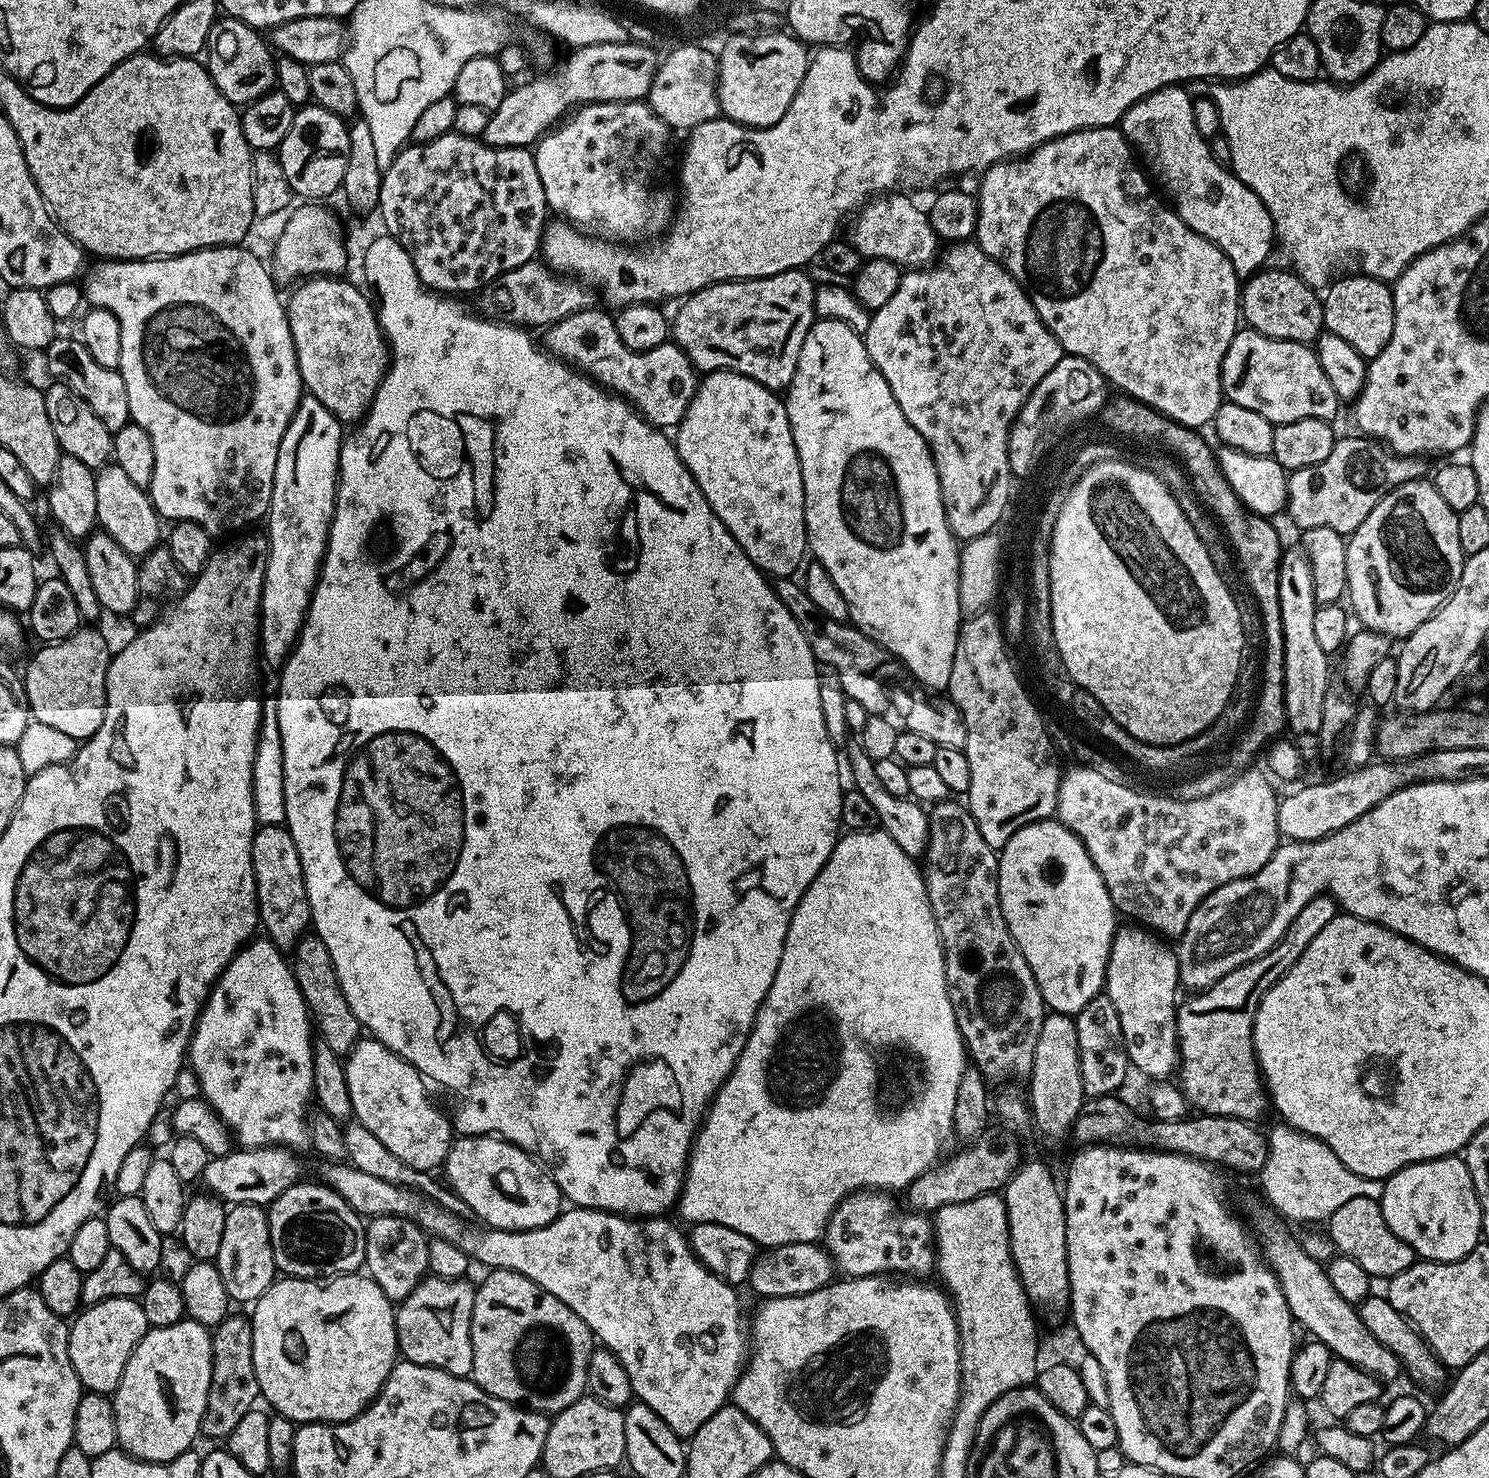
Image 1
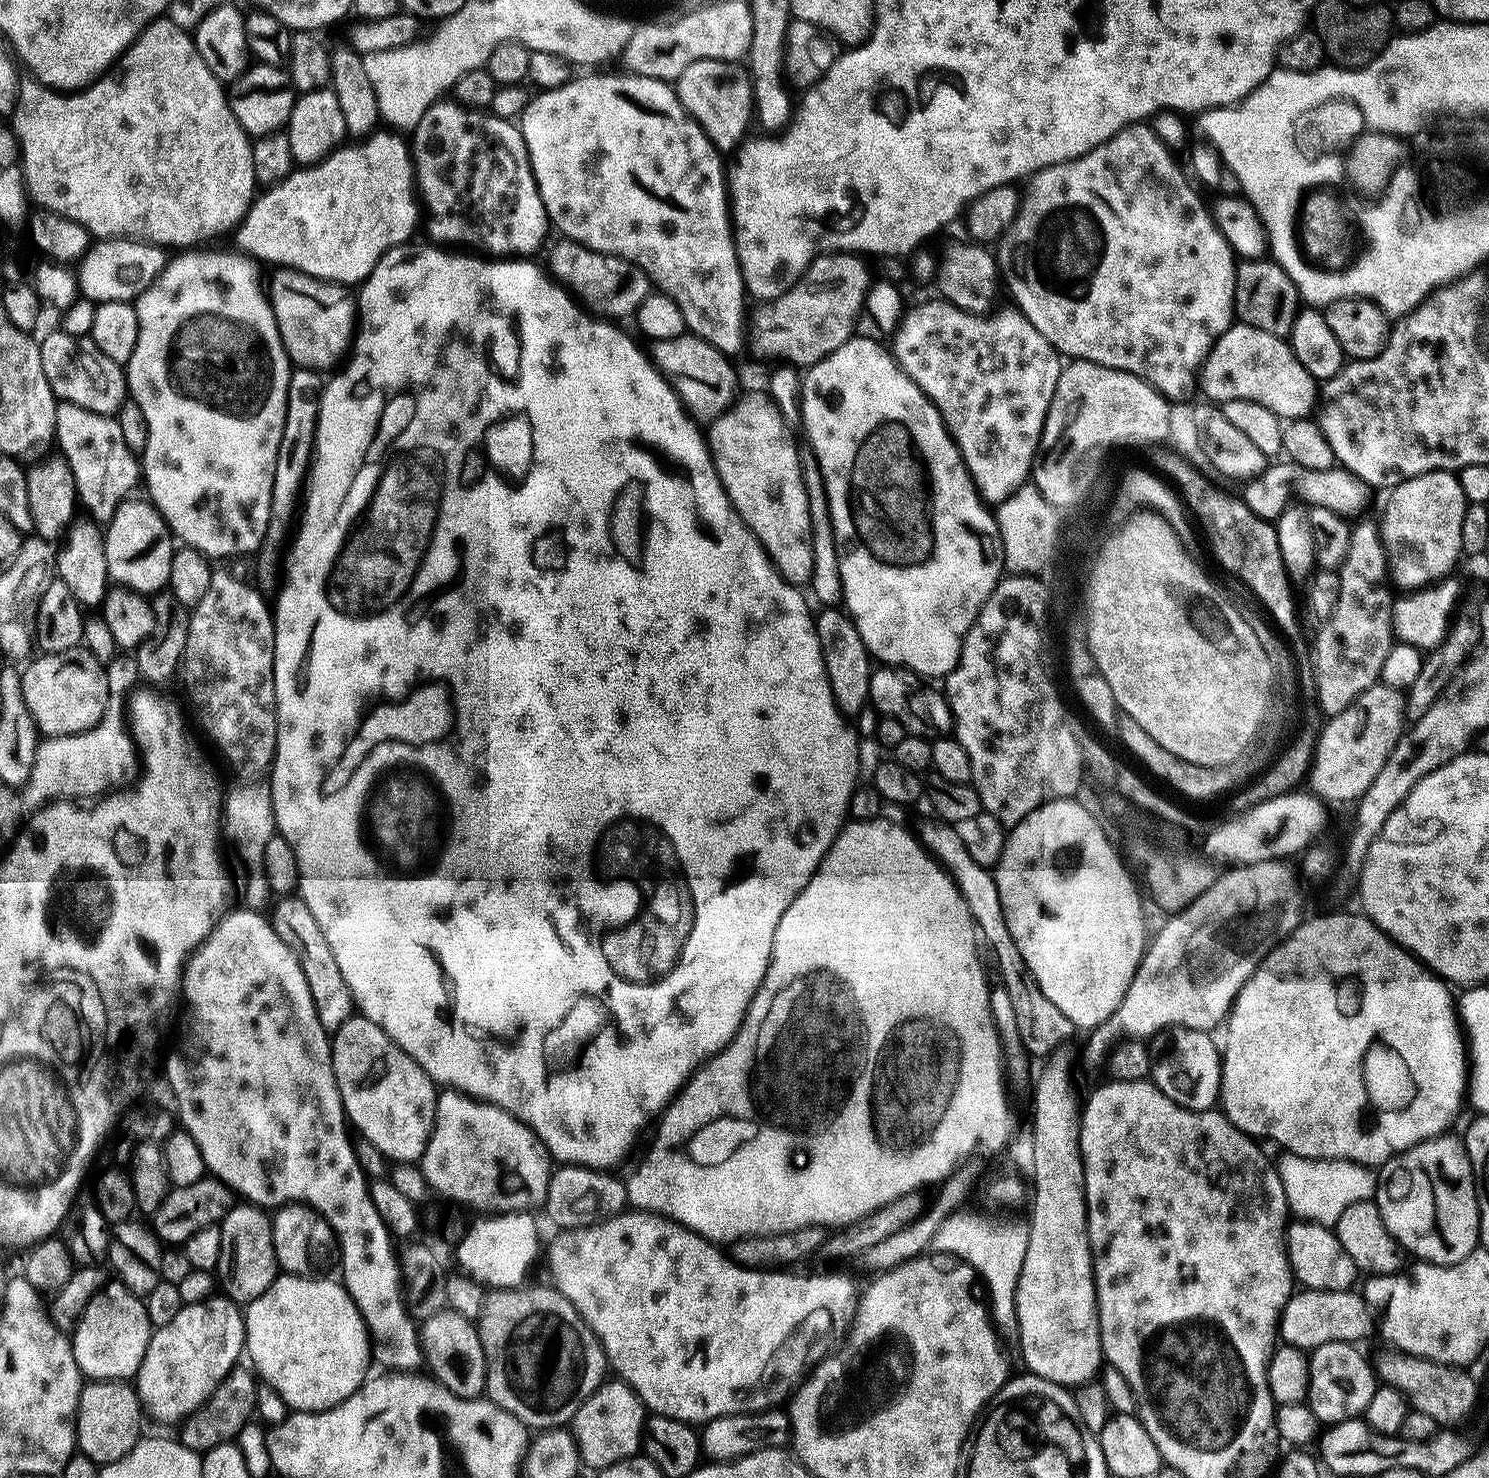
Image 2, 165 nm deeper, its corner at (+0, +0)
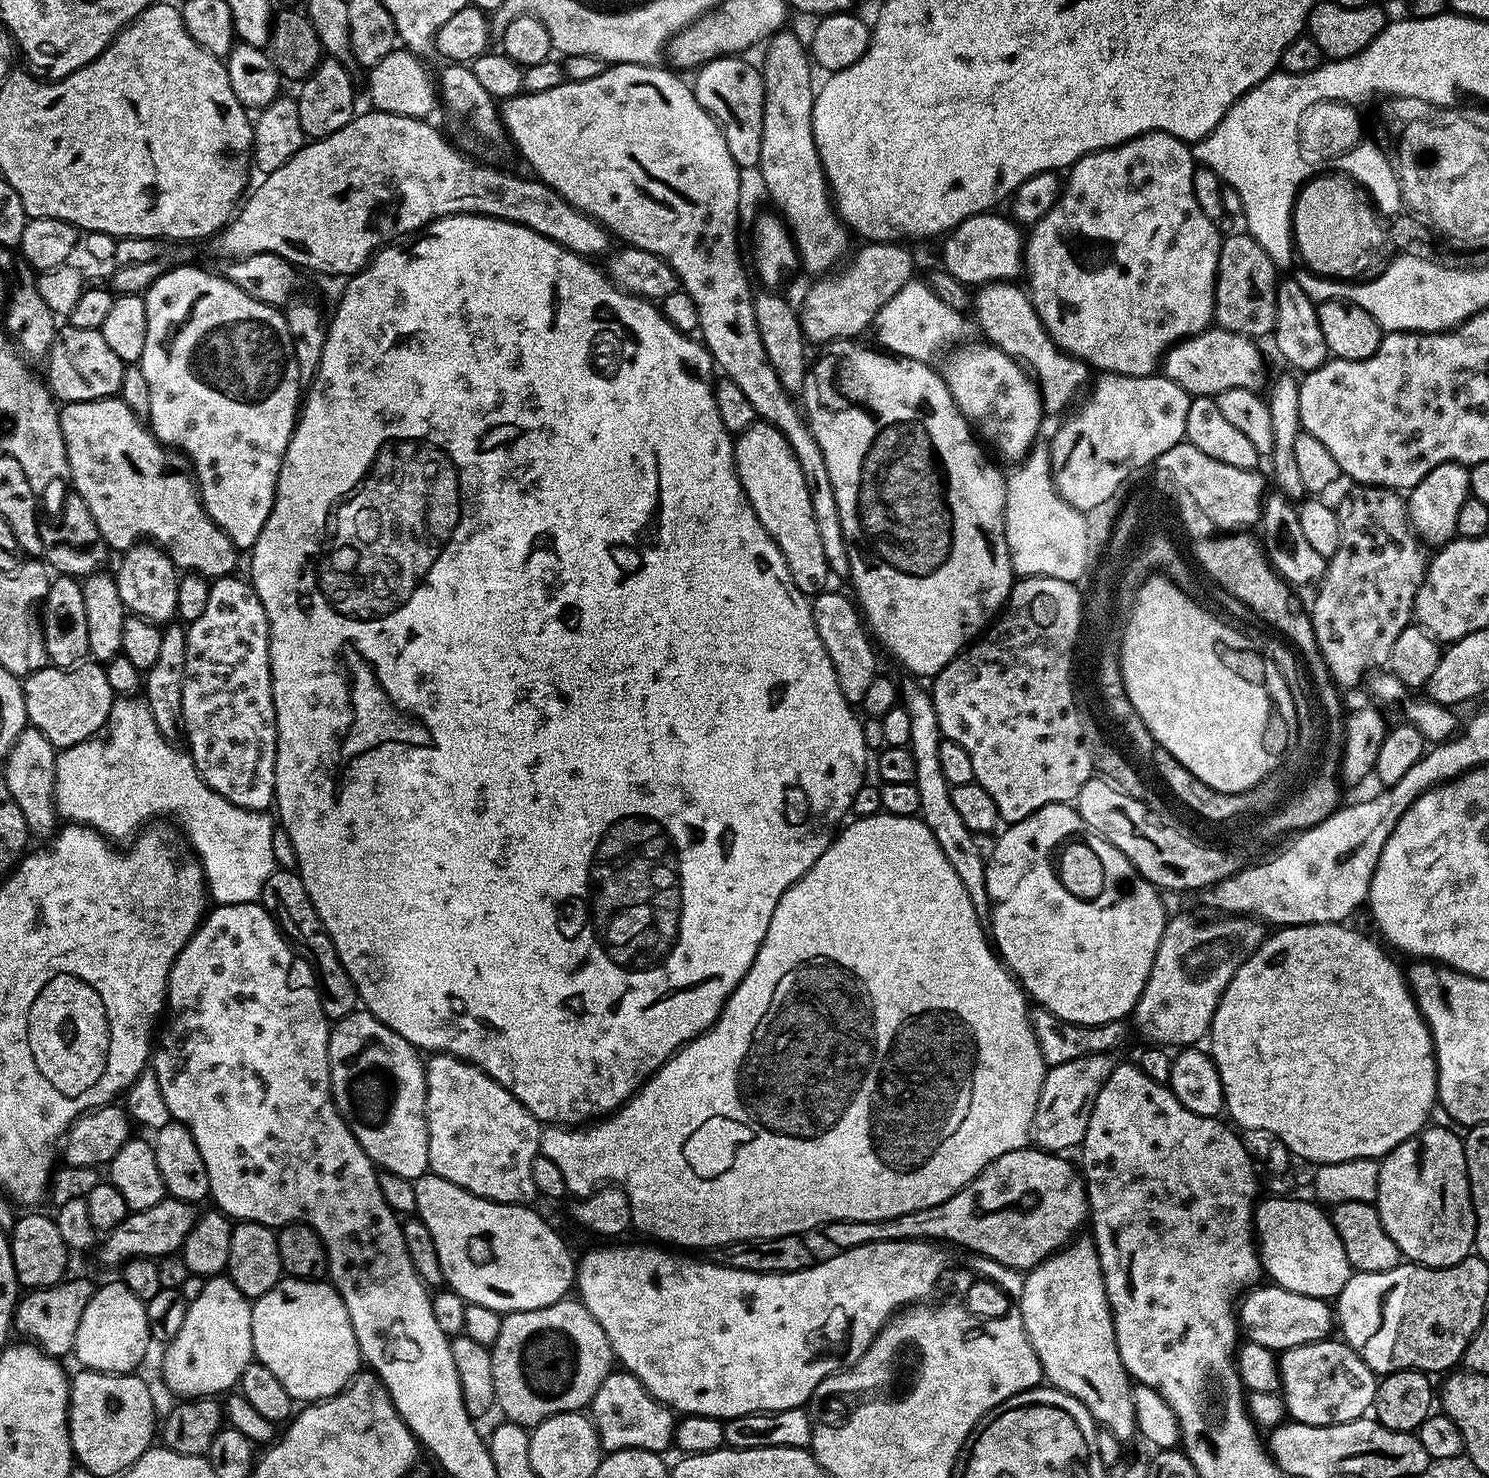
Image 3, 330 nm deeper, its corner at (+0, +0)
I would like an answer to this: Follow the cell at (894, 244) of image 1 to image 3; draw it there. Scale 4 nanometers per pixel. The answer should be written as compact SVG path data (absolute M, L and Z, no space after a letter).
M995 280L992 284L981 284L975 289L974 313L976 312L976 320L984 331L983 339L1015 357L1032 373L1040 386L1040 397L1044 403L1045 413L1067 413L1077 403L1076 395L1089 387L1089 365L1077 356L1069 356L1057 346L1042 318L1036 313L1031 295L1018 285L1019 283L1007 280Z

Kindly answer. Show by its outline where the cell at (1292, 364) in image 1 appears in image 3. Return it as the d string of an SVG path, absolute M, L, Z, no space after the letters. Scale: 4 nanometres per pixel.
M1215 326L1209 327L1197 336L1189 336L1186 340L1179 340L1168 349L1162 361L1163 375L1169 380L1173 380L1182 390L1186 390L1189 397L1211 396L1216 397L1222 390L1231 388L1241 388L1251 392L1260 392L1265 387L1266 377L1264 378L1264 356L1256 349L1257 341L1247 336L1239 336L1233 332L1227 332L1224 328Z

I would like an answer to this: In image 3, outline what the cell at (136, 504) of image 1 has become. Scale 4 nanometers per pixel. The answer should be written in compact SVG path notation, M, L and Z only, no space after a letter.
M141 542L128 549L119 557L120 569L114 572L114 579L118 586L118 594L122 594L125 609L131 615L141 616L150 620L157 626L164 626L176 616L176 603L178 602L178 569L172 559L161 548L152 542Z

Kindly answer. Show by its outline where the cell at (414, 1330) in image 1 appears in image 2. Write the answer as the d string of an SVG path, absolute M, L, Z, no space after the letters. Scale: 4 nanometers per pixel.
M441 1310L423 1317L418 1328L420 1351L427 1371L441 1386L462 1398L475 1400L486 1392L486 1358L482 1350L479 1327L460 1312Z

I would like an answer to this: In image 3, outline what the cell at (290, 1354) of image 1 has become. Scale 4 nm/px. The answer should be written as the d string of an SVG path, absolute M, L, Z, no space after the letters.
M281 1278L278 1283L266 1294L262 1294L252 1305L252 1351L255 1359L266 1370L271 1370L274 1378L282 1382L286 1394L290 1394L296 1402L315 1402L318 1400L328 1400L331 1396L337 1396L352 1383L357 1372L361 1371L362 1361L360 1358L360 1347L354 1338L354 1326L350 1322L350 1314L342 1302L342 1298L336 1293L331 1283L324 1280L293 1280L291 1278Z

